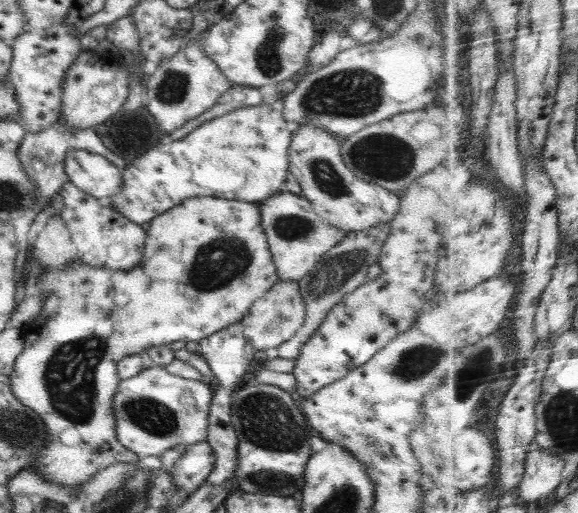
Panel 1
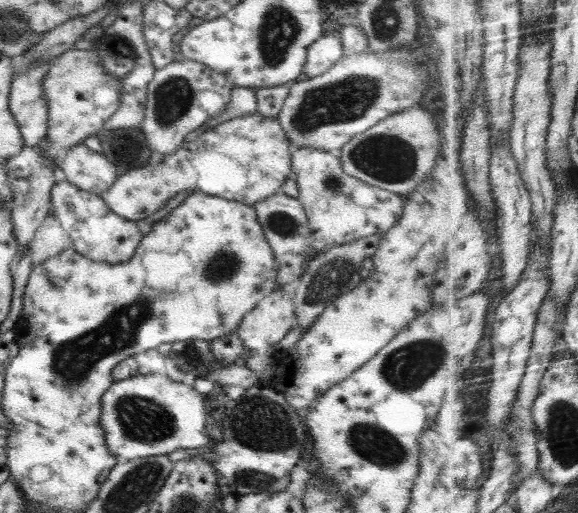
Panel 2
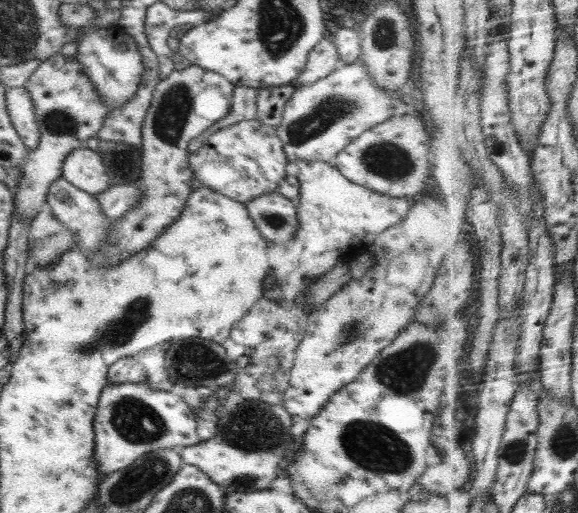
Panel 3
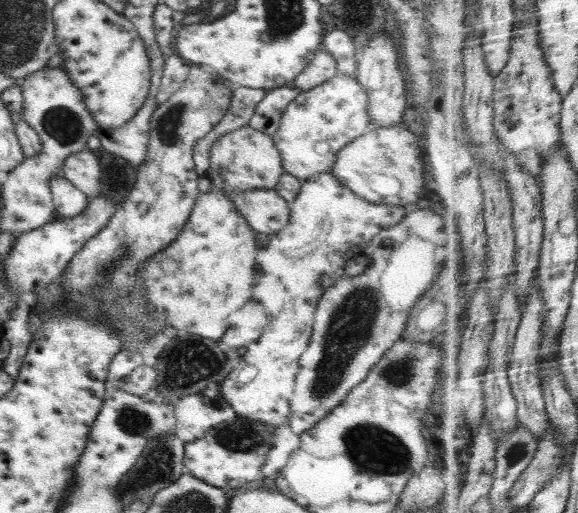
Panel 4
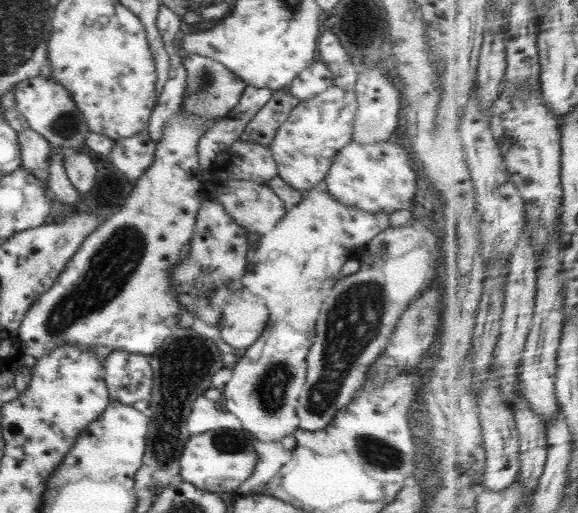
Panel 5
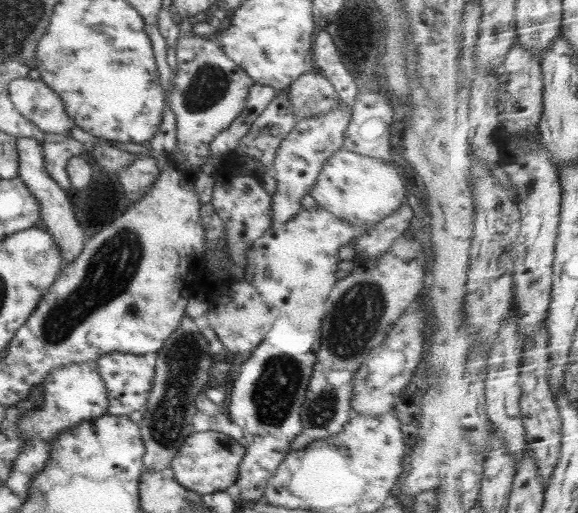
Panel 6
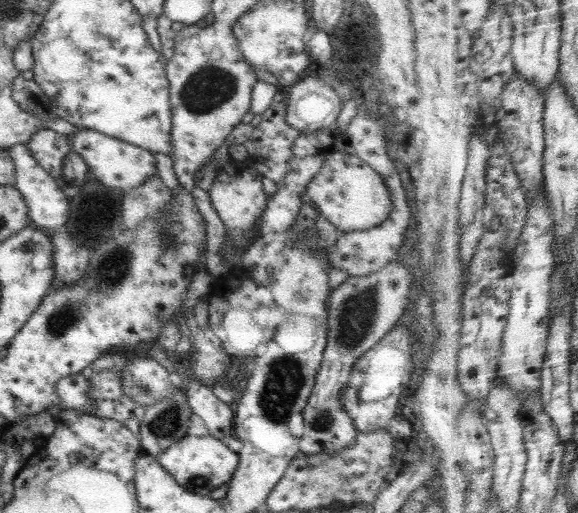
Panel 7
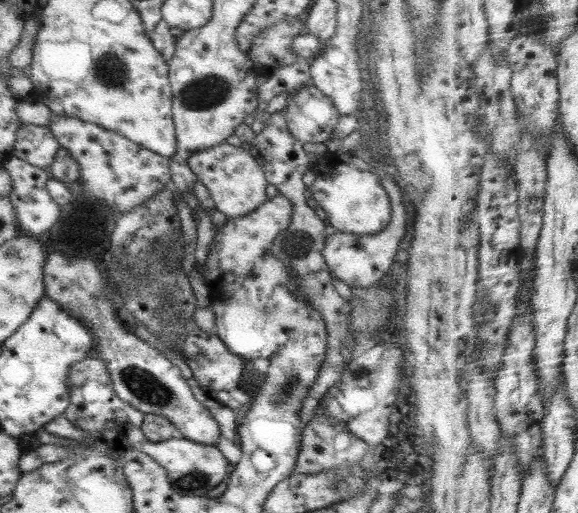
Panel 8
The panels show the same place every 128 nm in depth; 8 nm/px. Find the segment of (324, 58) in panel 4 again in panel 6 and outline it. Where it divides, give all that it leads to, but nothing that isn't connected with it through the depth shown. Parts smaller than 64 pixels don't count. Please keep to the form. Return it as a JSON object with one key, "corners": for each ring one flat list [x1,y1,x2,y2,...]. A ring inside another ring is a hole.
{"corners":[[316,68,301,74,286,88,297,120,324,114,339,102,338,93]]}

